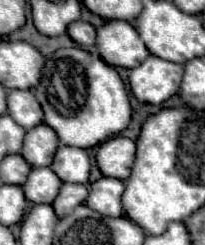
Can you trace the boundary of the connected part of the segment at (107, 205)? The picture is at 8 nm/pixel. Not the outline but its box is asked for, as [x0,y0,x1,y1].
[85,177,123,217]

